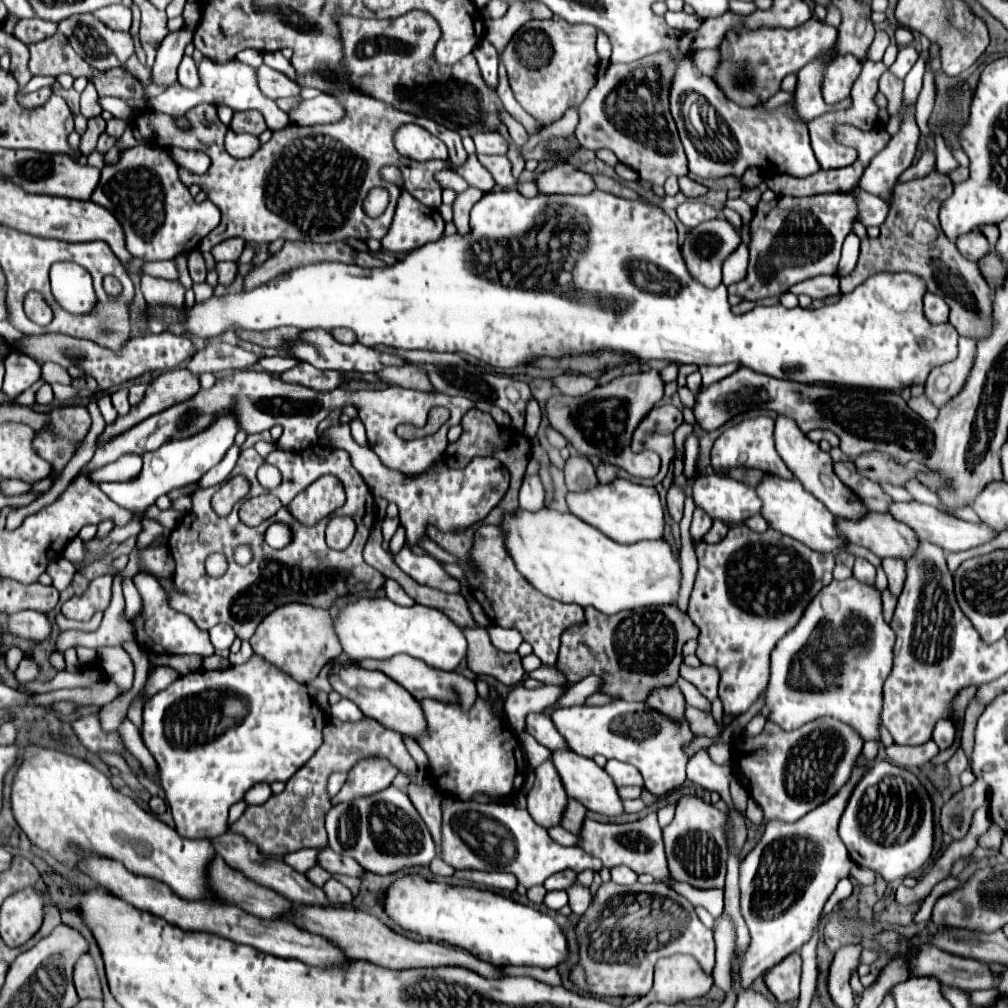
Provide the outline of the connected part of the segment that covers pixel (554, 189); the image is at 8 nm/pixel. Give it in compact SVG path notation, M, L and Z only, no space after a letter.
M571 164L545 170L545 174L537 174L535 182L541 194L591 194L595 190L593 176Z

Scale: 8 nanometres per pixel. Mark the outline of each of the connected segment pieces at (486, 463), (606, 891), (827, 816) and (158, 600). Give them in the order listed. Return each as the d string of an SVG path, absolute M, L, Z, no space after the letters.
M349 424L331 426L325 430L333 446L349 452L355 470L363 476L375 498L395 502L399 508L399 520L407 530L407 544L419 546L427 534L427 526L435 526L441 532L463 532L481 518L485 518L505 496L509 488L509 470L505 466L495 468L495 458L473 458L463 470L453 470L445 462L433 464L427 472L407 476L381 464L371 448L359 446L349 432Z
M615 882L601 884L593 904L577 924L577 940L581 946L579 966L585 970L587 990L599 996L647 994L653 986L655 962L673 954L691 954L705 974L711 974L715 966L713 932L701 924L695 906L685 896L659 882L649 886L637 882L631 888Z
M855 768L853 770L853 782L841 790L841 794L835 794L829 802L821 804L817 810L813 810L809 816L797 820L795 824L787 822L767 822L763 836L755 844L755 848L743 858L741 862L741 896L743 896L743 918L751 932L751 946L745 952L745 966L741 966L741 978L745 982L753 982L757 976L773 968L777 962L787 958L789 954L795 954L801 950L803 944L807 944L813 936L815 926L819 924L821 912L829 896L833 894L837 882L845 878L853 866L853 860L849 858L849 852L845 844L841 842L837 834L839 818L845 810L845 804L849 800L849 794L857 780L863 776L865 770Z
M139 572L133 578L133 582L135 582L135 586L143 598L143 610L131 624L135 628L137 644L145 652L153 652L153 654L197 654L197 656L213 656L215 654L207 632L199 630L189 616L179 614L175 610L169 610L169 606L165 606L167 592L161 588L161 584L157 582L155 576Z

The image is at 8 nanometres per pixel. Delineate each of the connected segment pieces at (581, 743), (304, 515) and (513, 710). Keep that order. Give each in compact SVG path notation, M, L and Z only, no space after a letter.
M613 698L603 706L571 706L555 710L551 720L575 754L585 758L603 754L605 758L633 764L641 772L645 788L659 798L685 784L685 766L689 762L685 748L695 740L685 716L675 720L655 712L647 702Z
M321 476L299 492L287 508L301 524L315 526L319 520L343 506L343 496L345 490L335 476Z
M513 686L505 698L505 718L509 728L520 734L525 729L525 719L529 712L541 712L545 706L551 706L551 702L557 700L561 694L561 686L539 686L535 690Z

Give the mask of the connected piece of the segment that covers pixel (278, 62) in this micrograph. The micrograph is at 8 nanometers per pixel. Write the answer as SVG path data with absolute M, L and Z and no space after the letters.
M267 52L267 54L263 56L263 64L269 66L269 68L273 68L273 70L277 70L277 72L285 72L291 79L295 78L295 68L291 66L289 60L283 58L281 52Z

